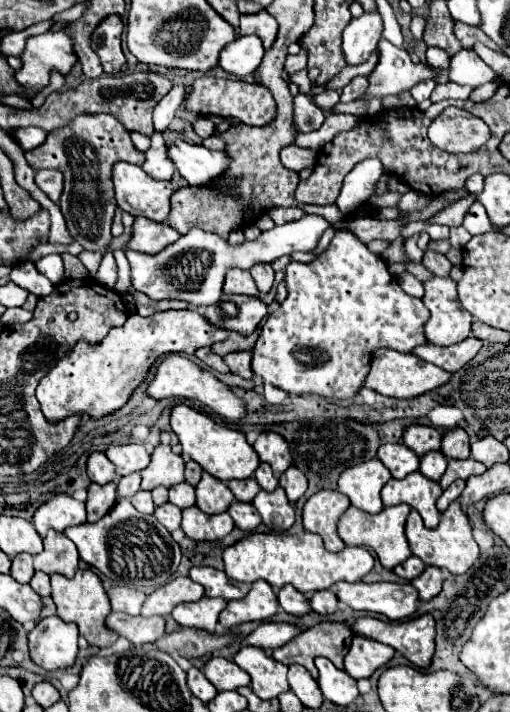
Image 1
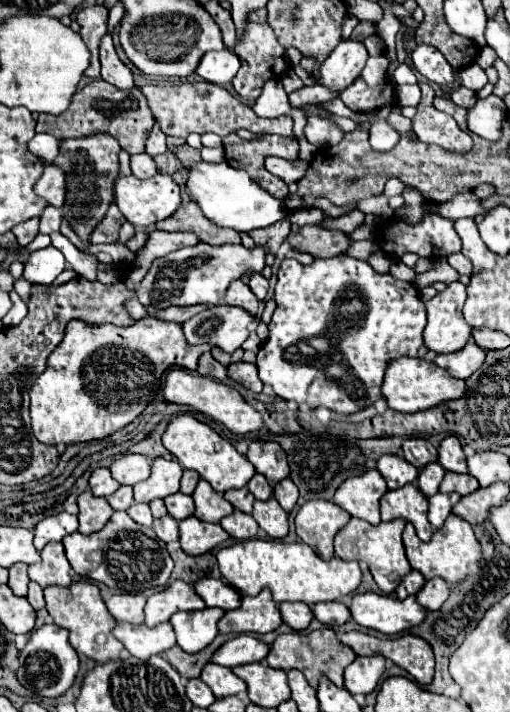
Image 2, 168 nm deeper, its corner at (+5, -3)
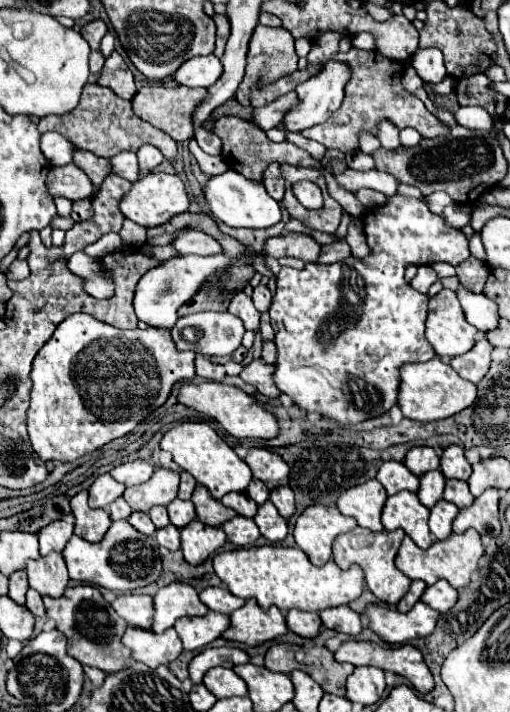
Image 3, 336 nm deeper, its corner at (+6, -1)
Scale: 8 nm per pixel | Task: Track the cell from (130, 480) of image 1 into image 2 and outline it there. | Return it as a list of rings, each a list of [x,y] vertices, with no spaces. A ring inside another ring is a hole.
[[[121,485],[113,495],[107,497],[107,501],[109,501],[109,505],[111,505],[113,509],[125,511],[125,509],[133,503],[133,487],[129,487],[129,485]]]

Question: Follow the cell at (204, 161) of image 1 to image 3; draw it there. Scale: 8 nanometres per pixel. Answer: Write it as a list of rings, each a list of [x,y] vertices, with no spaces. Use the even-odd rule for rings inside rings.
[[[228,169],[226,173],[212,177],[206,187],[204,187],[204,199],[210,207],[210,211],[224,221],[228,227],[250,227],[250,229],[266,229],[272,227],[280,221],[282,213],[280,213],[280,203],[274,201],[264,185],[260,181],[250,181],[246,177],[242,177],[240,173],[234,173],[232,169]]]

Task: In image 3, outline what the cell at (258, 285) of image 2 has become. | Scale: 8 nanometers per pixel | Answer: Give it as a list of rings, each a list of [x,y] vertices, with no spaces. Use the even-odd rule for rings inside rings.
[[[258,285],[258,287],[254,289],[254,293],[252,293],[252,301],[254,301],[256,309],[258,309],[260,313],[264,313],[264,311],[268,311],[270,305],[272,305],[272,293],[268,291],[266,285]]]

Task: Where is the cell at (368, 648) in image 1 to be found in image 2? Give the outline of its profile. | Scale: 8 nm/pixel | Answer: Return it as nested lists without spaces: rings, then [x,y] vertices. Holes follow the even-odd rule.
[[[383,655],[357,657],[345,669],[345,689],[353,695],[357,695],[357,693],[367,695],[377,687],[383,671],[385,671],[385,657]]]

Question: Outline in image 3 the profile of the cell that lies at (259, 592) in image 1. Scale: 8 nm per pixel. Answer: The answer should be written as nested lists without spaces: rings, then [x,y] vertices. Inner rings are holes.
[[[248,599],[238,611],[230,615],[230,619],[232,623],[226,633],[222,633],[222,637],[250,647],[262,645],[288,633],[286,619],[280,609],[258,609],[258,603],[254,603],[254,599]]]

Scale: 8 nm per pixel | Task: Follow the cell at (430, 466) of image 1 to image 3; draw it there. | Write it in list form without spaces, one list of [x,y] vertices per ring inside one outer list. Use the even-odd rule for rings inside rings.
[[[440,471],[424,473],[424,475],[420,477],[420,491],[418,491],[420,503],[422,503],[424,507],[432,509],[432,507],[442,499],[444,483],[446,483],[446,479],[442,477]]]

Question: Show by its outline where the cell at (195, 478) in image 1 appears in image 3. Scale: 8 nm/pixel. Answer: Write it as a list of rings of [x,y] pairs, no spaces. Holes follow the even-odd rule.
[[[182,471],[182,475],[180,475],[180,493],[178,493],[178,497],[180,497],[180,499],[190,499],[194,487],[196,487],[194,477],[192,477],[190,473]]]

